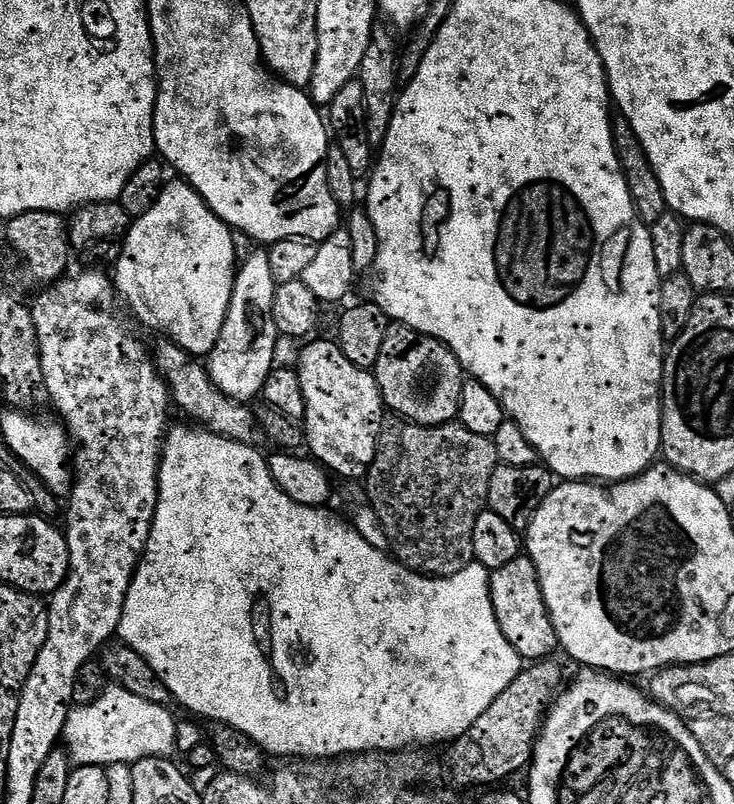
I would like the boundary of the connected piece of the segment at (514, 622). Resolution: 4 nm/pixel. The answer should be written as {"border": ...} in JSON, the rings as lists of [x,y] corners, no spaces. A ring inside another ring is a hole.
{"border":[[[522,554],[514,558],[514,562],[506,562],[506,566],[495,569],[491,577],[490,594],[494,602],[494,614],[498,618],[498,626],[502,626],[502,634],[506,634],[506,642],[514,646],[524,662],[549,659],[553,655],[551,652],[560,648],[560,643],[532,559]]]}

